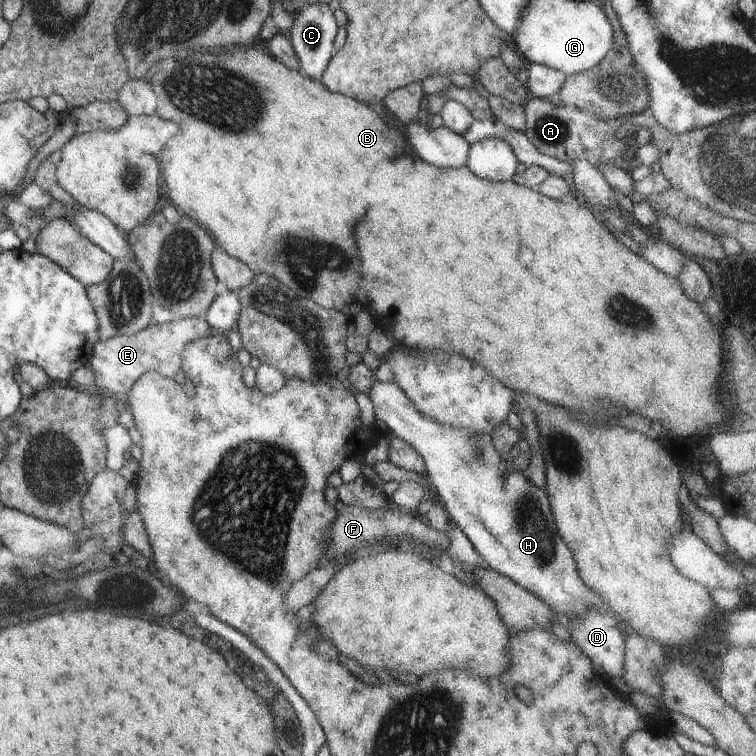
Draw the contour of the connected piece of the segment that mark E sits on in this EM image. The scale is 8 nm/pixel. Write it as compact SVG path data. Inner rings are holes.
M187 317L156 323L153 320L132 335L115 335L98 340L92 347L88 363L93 374L93 385L102 393L122 398L131 385L144 372L155 371L165 378L172 378L180 369L181 352L185 344L199 336L211 336L216 332L200 317Z

